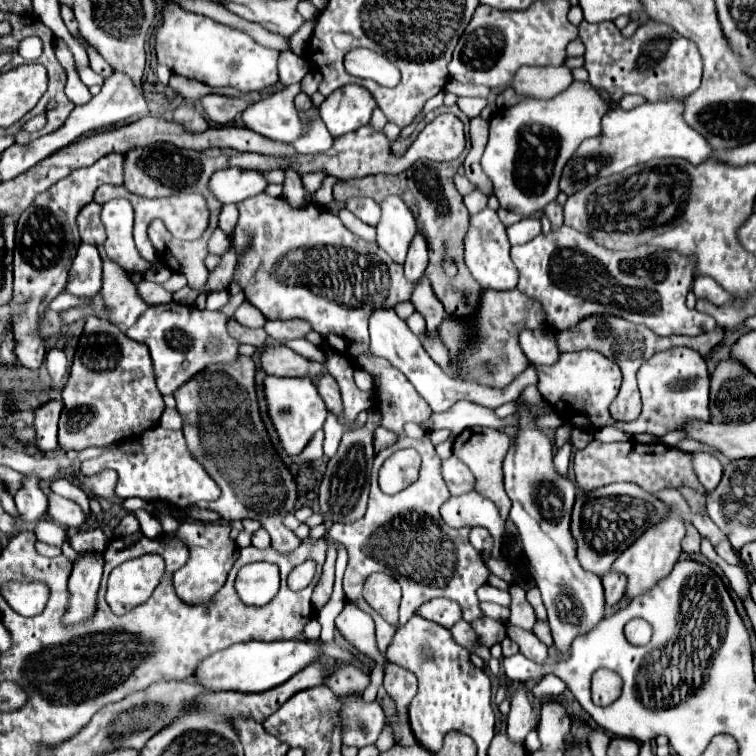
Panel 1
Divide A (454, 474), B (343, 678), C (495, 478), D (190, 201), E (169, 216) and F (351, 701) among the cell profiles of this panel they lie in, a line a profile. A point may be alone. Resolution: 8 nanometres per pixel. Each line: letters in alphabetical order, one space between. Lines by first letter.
A
B
C
D E
F

